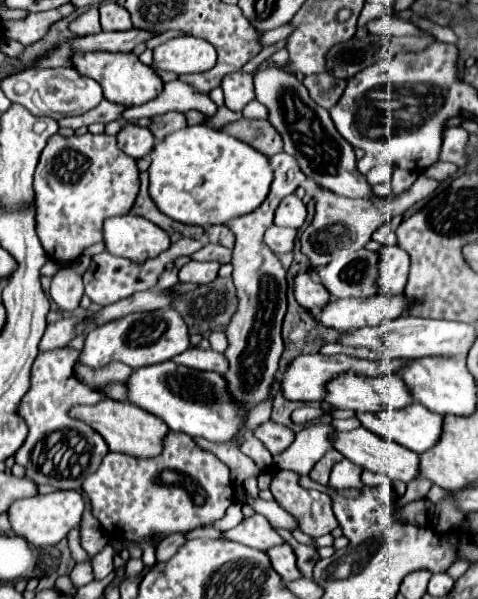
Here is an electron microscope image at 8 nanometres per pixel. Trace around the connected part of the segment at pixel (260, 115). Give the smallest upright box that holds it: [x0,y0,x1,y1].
[242,100,268,120]

